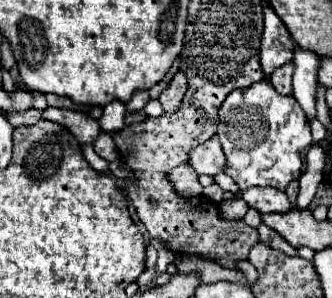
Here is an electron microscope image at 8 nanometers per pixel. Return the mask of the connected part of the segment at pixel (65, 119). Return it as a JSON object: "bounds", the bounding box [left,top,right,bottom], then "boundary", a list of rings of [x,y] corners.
{"bounds":[41,106,101,144],"boundary":[[[47,106],[41,114],[41,120],[51,120],[57,122],[61,126],[65,126],[81,144],[91,144],[93,138],[97,138],[97,134],[101,132],[99,122],[89,118],[83,112],[75,112],[69,108],[51,108]]]}

